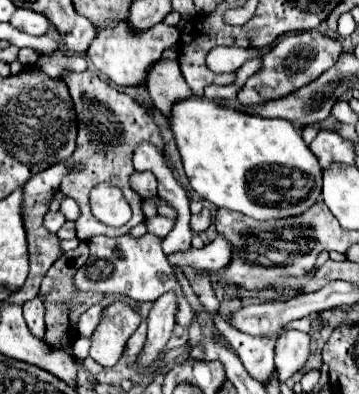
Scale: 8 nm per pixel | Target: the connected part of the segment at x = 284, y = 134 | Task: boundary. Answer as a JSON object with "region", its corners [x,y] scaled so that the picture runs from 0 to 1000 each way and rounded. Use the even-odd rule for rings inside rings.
{"region":[[[532,244],[521,254],[487,259],[465,310],[504,391],[526,472],[571,518],[655,533],[710,558],[760,558],[844,543],[894,508],[894,421],[811,310],[788,299],[721,299],[677,279],[632,274],[616,259],[582,254],[571,244]]]}

